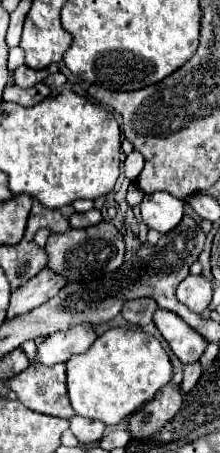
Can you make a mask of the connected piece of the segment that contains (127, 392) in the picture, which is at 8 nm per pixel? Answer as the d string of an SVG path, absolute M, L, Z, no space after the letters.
M108 329L84 355L66 361L68 395L76 415L116 425L150 401L172 379L172 363L162 343L140 329Z

